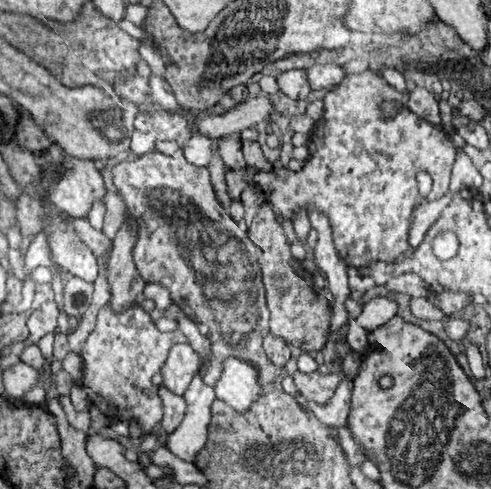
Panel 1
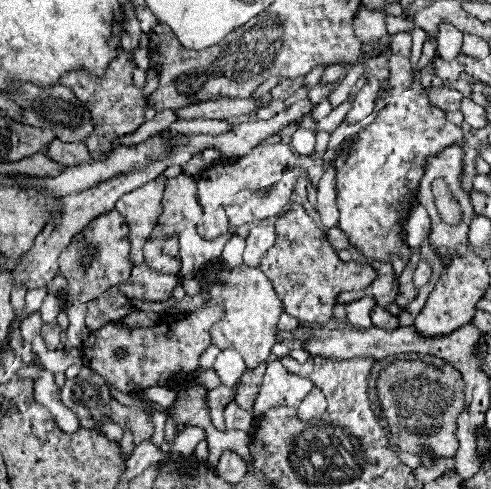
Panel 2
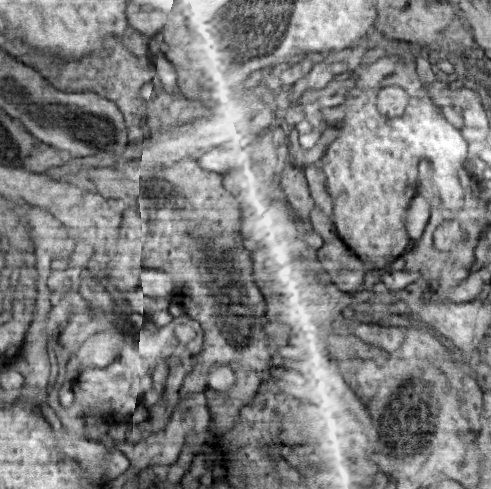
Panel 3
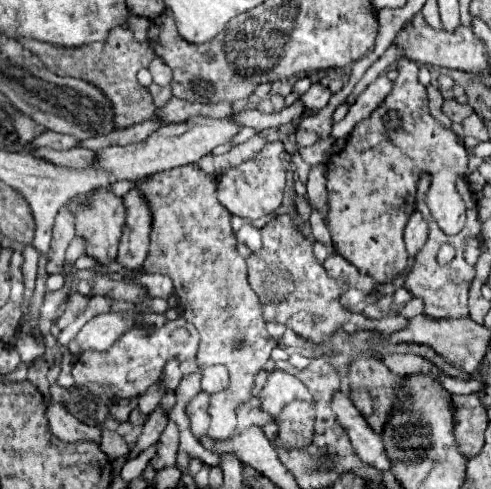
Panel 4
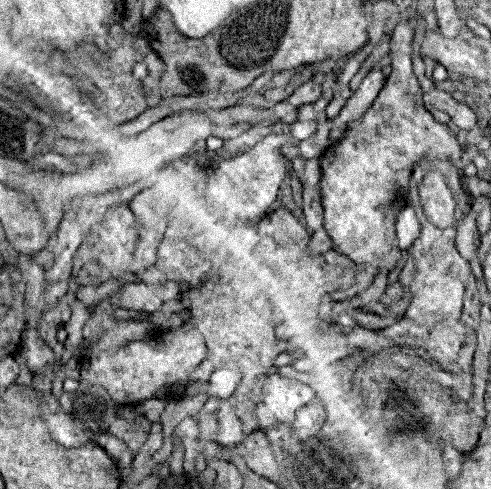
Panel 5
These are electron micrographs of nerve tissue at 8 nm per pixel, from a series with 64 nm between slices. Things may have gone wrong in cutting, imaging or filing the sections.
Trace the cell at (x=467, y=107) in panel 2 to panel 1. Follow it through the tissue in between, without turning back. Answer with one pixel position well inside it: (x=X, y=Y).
(x=473, y=133)

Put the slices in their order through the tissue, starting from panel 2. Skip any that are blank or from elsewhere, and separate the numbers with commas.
2, 5, 4, 3, 1

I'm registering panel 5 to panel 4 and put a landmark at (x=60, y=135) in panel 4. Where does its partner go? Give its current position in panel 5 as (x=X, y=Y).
(x=67, y=140)

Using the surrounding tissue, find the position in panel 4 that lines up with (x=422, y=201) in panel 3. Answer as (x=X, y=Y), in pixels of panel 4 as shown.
(x=423, y=217)

